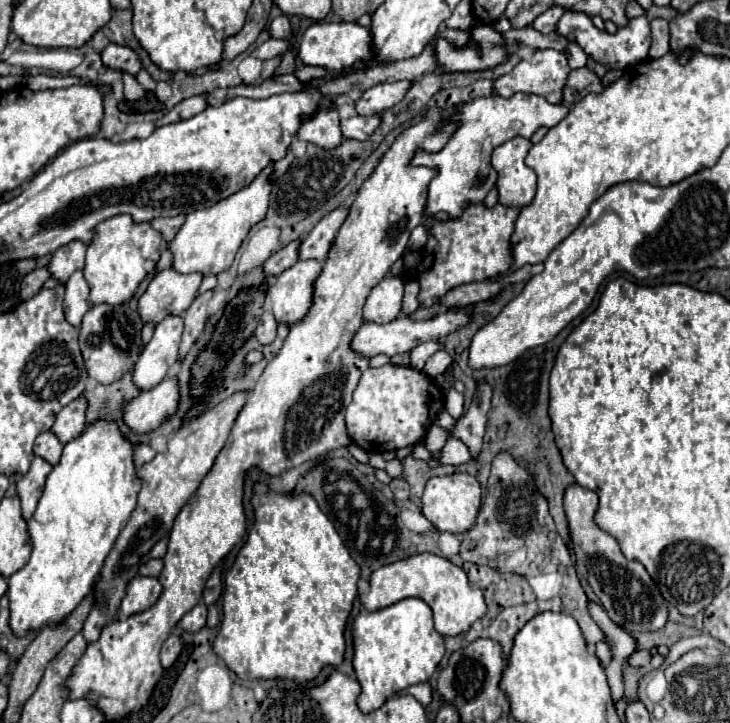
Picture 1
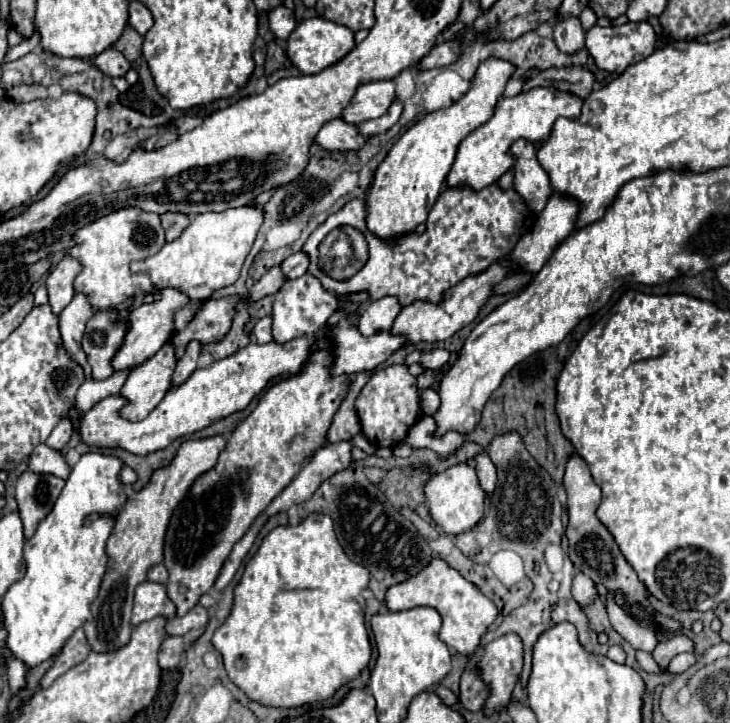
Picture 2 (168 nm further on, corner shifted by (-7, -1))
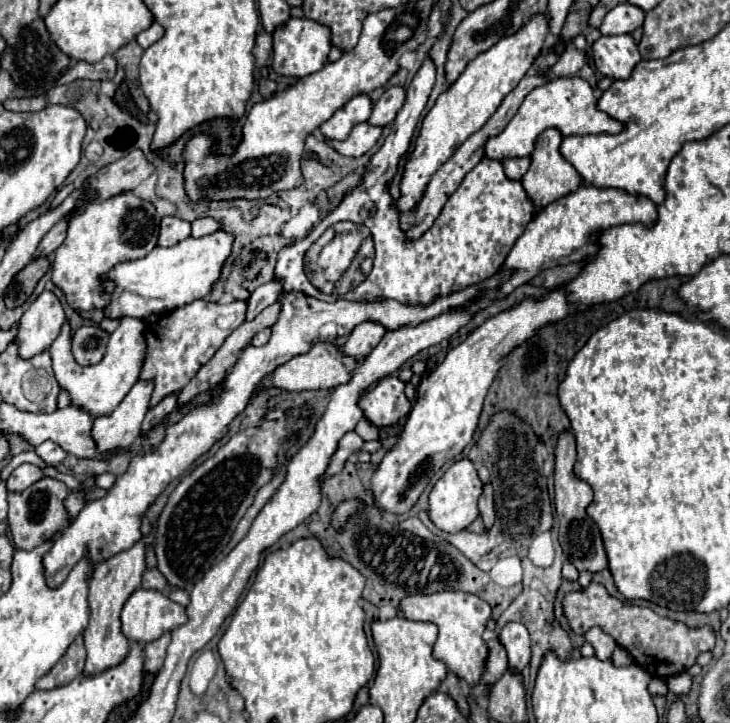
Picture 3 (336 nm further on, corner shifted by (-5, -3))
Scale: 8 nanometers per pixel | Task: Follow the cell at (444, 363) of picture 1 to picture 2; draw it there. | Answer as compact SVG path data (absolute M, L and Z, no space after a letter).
M429 349L429 351L413 351L407 355L407 365L419 363L425 369L441 369L449 359L449 351L445 349Z

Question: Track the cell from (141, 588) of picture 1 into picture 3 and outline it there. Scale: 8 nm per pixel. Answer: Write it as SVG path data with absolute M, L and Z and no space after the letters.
M137 589L121 613L121 629L129 641L149 643L159 639L163 633L187 621L185 607L171 601L163 591Z

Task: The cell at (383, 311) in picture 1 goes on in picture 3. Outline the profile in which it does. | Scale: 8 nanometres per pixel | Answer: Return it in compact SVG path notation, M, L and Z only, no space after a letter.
M363 321L351 331L345 343L345 351L349 355L369 355L369 351L381 341L383 335L385 335L385 327L381 323Z

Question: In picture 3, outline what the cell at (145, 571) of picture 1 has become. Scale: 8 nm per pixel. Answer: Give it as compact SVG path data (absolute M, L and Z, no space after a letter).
M153 567L153 569L147 569L143 573L143 587L145 589L157 589L157 591L167 591L167 579L163 577L163 573Z

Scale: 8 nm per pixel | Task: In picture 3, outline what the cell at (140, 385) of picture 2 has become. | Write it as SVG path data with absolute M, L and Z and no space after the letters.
M137 381L115 411L101 415L93 423L93 435L101 439L101 447L125 447L141 433L143 417L149 409L153 381Z

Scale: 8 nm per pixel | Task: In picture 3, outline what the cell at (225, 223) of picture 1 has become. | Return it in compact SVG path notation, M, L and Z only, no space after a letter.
M215 231L211 235L205 237L187 237L181 243L173 245L173 247L155 247L147 257L137 259L137 261L125 261L119 263L117 267L113 267L113 271L109 271L109 279L113 279L117 283L117 289L113 293L113 299L109 303L109 307L105 307L105 315L107 317L137 317L137 319L147 319L151 313L163 313L163 311L171 311L177 307L183 307L185 303L191 303L195 299L203 299L213 291L213 285L219 281L221 277L221 269L227 261L227 257L231 255L231 247L233 247L235 235L227 233L227 231Z

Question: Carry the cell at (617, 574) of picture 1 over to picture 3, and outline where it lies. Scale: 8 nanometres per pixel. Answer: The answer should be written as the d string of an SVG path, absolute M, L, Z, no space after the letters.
M563 433L559 437L557 449L555 449L555 507L557 507L557 517L559 517L559 543L565 551L565 555L569 557L569 561L579 571L599 573L599 571L607 569L607 553L603 547L599 527L585 511L593 501L593 489L589 483L581 481L575 475L575 471L573 471L575 461L577 461L575 437L571 433Z

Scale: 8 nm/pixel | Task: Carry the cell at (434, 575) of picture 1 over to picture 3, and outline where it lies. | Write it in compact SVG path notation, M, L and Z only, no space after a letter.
M437 591L431 595L407 595L399 603L399 613L411 621L431 621L439 627L439 637L433 645L433 655L441 659L449 671L465 679L469 685L481 679L487 647L481 639L491 617L491 607L477 595L465 591Z

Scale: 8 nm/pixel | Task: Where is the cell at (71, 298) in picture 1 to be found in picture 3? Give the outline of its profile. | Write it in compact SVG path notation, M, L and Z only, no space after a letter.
M123 317L121 325L111 333L107 355L101 359L101 363L93 367L81 367L75 363L73 353L71 353L71 335L73 335L71 325L69 321L63 323L59 337L49 347L49 353L53 359L55 377L61 383L61 387L69 391L73 405L89 407L89 411L93 411L93 415L99 417L113 411L113 407L121 403L121 399L131 391L133 383L137 383L141 375L141 367L147 355L147 341L143 333L145 333L145 323L141 319Z

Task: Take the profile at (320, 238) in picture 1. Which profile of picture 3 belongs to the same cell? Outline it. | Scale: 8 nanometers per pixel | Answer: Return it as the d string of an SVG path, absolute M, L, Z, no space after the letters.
M271 279L269 283L257 287L257 289L253 291L253 295L249 297L247 321L255 319L255 317L265 309L265 307L277 303L279 297L281 297L281 293L283 293L283 283L281 283L281 279Z

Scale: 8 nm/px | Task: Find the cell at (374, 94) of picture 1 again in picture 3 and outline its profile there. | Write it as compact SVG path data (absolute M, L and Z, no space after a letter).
M355 95L351 101L347 101L329 121L325 121L319 129L323 131L325 137L343 141L349 137L351 129L357 123L363 123L371 117L373 111L373 101L369 95Z

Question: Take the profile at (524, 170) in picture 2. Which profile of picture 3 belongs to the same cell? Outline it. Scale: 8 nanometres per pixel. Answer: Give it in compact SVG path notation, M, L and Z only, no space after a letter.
M553 129L543 131L535 141L535 151L531 155L531 167L521 179L521 183L525 187L525 193L529 195L529 199L533 201L533 205L537 209L547 207L549 203L553 203L553 199L561 199L561 195L567 195L569 191L575 191L581 185L581 179L579 179L577 171L557 151L559 143L561 143L561 133L559 131L553 131Z

